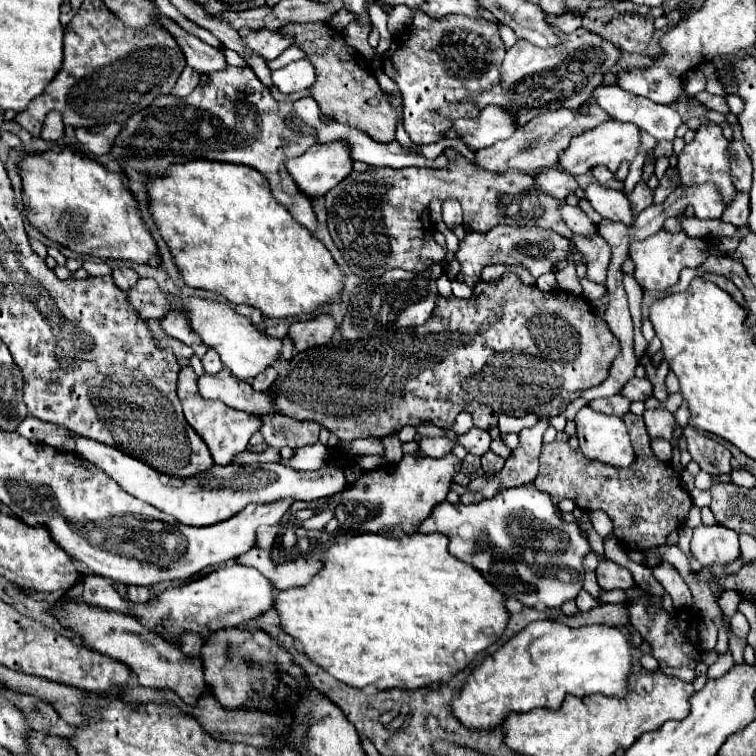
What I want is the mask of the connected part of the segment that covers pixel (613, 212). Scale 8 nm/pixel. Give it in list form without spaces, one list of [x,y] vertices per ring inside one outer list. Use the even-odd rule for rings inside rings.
[[[589,184],[585,188],[585,198],[591,202],[591,206],[609,220],[619,220],[623,224],[631,224],[631,206],[629,200],[621,190],[609,190],[601,184]]]

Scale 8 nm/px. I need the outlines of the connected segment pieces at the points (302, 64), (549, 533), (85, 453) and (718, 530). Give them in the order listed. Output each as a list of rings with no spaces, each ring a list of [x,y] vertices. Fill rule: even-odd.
[[[297,60],[273,72],[273,86],[277,86],[279,92],[283,94],[307,90],[313,82],[315,82],[315,70],[309,64],[309,60]]]
[[[519,486],[509,488],[489,500],[477,502],[477,504],[449,504],[441,502],[437,508],[433,508],[431,516],[419,526],[421,532],[441,532],[449,536],[449,552],[457,556],[459,560],[467,560],[467,564],[473,564],[477,570],[483,572],[483,576],[493,582],[505,596],[517,598],[523,606],[533,608],[535,604],[543,604],[545,608],[561,608],[561,604],[575,600],[575,594],[583,588],[583,560],[589,552],[593,552],[589,538],[579,530],[575,522],[563,522],[559,516],[559,510],[551,504],[549,494],[539,492],[535,486]],[[495,560],[507,560],[507,564],[515,566],[515,570],[505,578],[503,570],[493,570]]]
[[[71,434],[77,444],[77,454],[83,456],[93,466],[101,468],[107,476],[111,476],[127,494],[149,502],[151,506],[159,508],[165,514],[175,516],[177,522],[189,526],[211,526],[229,520],[231,516],[239,514],[247,504],[271,504],[277,500],[293,498],[293,500],[317,500],[325,496],[333,496],[333,492],[341,492],[347,488],[347,480],[341,470],[323,466],[315,472],[297,472],[283,464],[249,464],[247,468],[229,464],[229,466],[215,466],[207,474],[191,476],[189,480],[179,480],[175,476],[163,474],[153,470],[149,464],[113,448],[109,444],[75,436]]]
[[[701,522],[693,528],[691,552],[701,566],[709,566],[713,562],[733,562],[739,556],[739,536],[725,526],[707,526]]]

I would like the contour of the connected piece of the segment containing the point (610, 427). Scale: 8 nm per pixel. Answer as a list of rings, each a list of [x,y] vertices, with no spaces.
[[[585,406],[575,416],[581,452],[615,468],[629,468],[635,462],[635,450],[629,440],[623,418],[607,416]]]

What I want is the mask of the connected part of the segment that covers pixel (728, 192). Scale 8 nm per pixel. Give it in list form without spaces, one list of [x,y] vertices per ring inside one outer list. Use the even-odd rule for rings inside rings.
[[[707,122],[703,126],[699,126],[695,140],[691,144],[687,144],[683,148],[683,152],[679,154],[677,170],[679,170],[679,186],[683,186],[683,188],[697,186],[699,182],[713,182],[717,186],[719,194],[723,196],[725,206],[729,206],[737,194],[737,188],[735,188],[731,172],[729,172],[729,140],[723,136],[721,126],[715,122]]]

